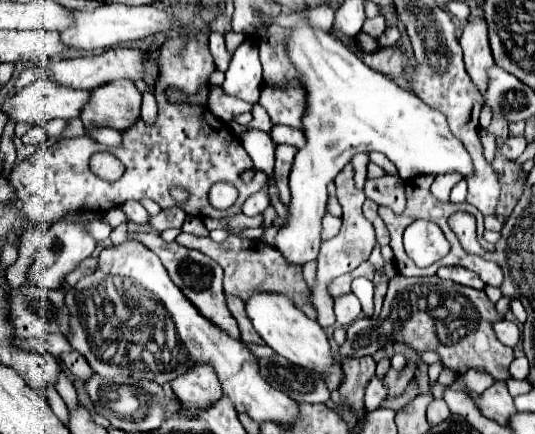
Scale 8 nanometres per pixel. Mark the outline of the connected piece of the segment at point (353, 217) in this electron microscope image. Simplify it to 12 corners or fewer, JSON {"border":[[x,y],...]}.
{"border":[[348,163],[336,177],[344,223],[318,255],[312,303],[318,323],[330,327],[330,279],[354,271],[376,245],[363,216],[363,190]]}

